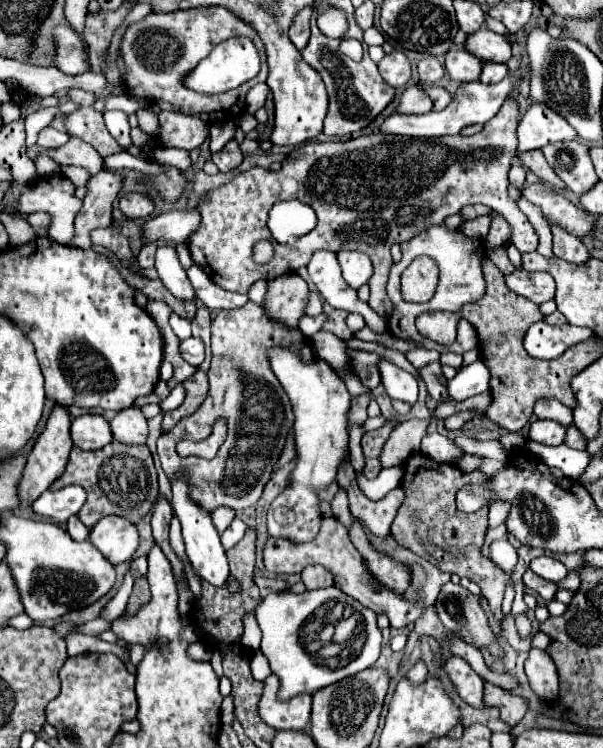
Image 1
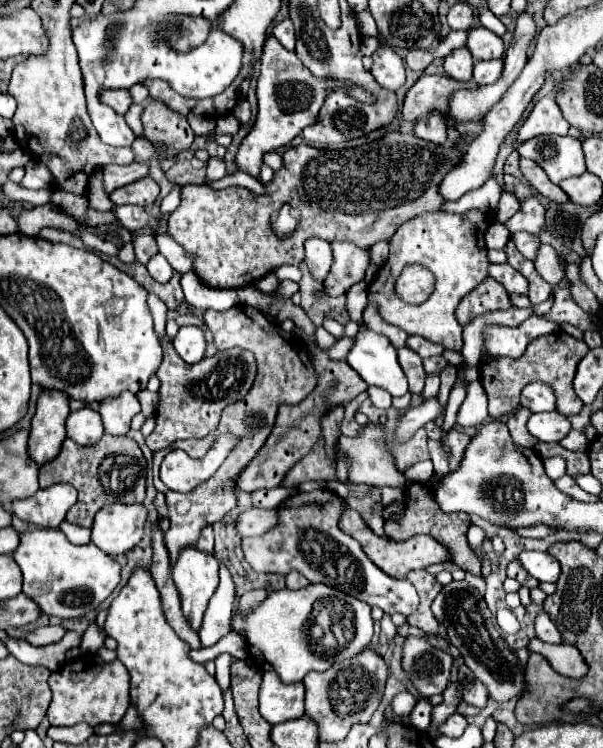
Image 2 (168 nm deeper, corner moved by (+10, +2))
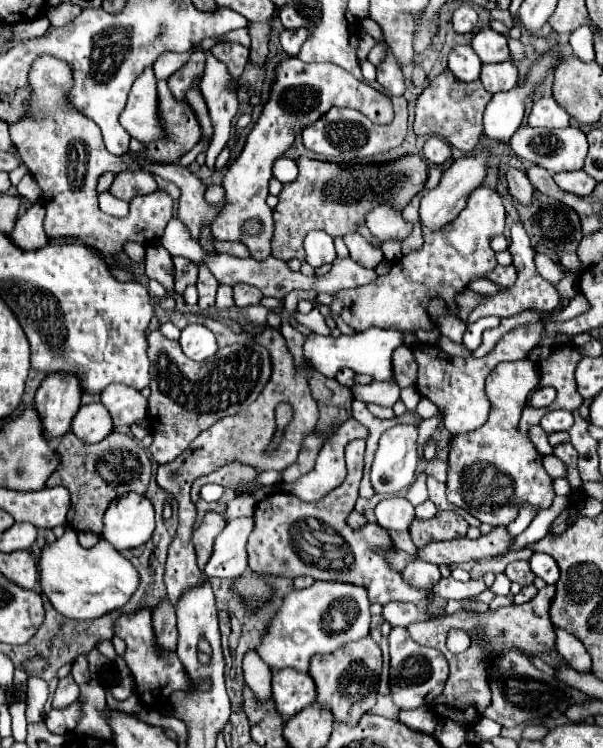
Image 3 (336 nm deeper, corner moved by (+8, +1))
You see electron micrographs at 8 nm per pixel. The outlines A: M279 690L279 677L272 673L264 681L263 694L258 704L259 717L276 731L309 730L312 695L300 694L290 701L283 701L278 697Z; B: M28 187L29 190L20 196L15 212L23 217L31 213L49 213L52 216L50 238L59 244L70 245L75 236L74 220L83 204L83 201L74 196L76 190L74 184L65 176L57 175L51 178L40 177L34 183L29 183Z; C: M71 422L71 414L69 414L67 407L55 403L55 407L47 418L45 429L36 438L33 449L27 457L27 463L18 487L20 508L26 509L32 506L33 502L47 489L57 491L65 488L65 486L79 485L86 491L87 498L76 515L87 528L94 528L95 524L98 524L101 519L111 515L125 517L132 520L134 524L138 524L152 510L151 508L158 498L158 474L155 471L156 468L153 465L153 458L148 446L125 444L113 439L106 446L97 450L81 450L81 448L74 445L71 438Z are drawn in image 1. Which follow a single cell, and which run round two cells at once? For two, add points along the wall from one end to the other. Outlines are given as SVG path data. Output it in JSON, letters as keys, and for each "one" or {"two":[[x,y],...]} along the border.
{"A":"one","B":"one","C":{"two":[[73,444],[66,466],[48,486],[49,488]]}}

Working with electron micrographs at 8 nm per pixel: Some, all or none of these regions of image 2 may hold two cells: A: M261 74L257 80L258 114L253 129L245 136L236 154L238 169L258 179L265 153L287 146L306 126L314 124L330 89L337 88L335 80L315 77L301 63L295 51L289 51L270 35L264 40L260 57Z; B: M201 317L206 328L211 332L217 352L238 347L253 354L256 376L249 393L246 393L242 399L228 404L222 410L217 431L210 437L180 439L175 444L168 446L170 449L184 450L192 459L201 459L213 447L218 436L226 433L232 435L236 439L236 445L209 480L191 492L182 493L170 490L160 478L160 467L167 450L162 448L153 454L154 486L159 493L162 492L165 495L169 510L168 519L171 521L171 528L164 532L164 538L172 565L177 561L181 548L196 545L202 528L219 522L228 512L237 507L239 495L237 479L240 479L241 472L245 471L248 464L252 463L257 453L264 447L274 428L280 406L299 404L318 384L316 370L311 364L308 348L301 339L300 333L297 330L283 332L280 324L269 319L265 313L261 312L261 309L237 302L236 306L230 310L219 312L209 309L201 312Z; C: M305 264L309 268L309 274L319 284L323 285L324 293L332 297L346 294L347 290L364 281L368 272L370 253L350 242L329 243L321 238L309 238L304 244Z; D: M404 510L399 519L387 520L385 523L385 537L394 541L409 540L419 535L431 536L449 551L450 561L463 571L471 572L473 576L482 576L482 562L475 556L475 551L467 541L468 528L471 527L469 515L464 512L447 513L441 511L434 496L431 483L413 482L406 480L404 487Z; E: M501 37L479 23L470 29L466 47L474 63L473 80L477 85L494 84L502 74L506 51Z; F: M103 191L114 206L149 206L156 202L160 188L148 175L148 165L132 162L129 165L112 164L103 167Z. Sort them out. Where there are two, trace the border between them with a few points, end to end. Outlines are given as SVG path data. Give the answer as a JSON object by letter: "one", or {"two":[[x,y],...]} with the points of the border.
{"A":"one","B":"one","C":{"two":[[331,243],[332,262],[323,285]]},"D":"one","E":{"two":[[502,58],[482,59],[475,62]]},"F":{"two":[[148,175],[117,187],[108,195]]}}

